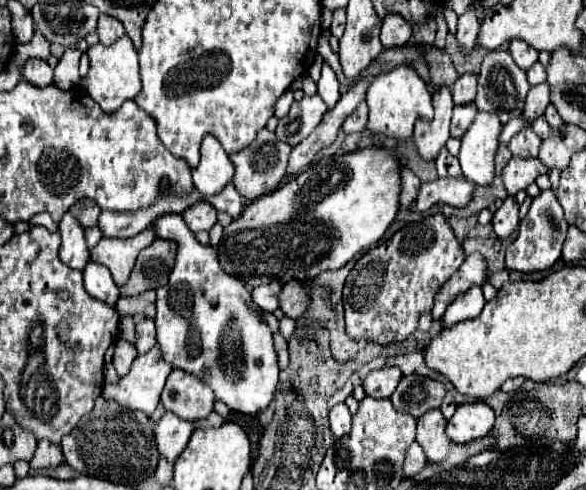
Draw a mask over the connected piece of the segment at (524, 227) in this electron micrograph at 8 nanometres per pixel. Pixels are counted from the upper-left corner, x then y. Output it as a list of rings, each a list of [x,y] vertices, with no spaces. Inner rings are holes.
[[[550,189],[542,191],[540,197],[532,201],[532,207],[526,213],[526,217],[520,221],[516,241],[506,249],[506,267],[510,271],[520,271],[520,273],[552,269],[552,265],[560,259],[560,249],[566,239],[566,229],[568,229],[568,223],[564,219],[564,213],[556,195]]]

